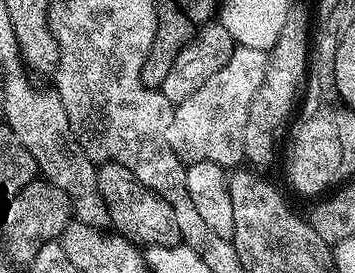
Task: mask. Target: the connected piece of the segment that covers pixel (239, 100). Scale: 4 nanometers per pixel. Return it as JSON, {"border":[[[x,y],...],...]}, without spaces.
{"border":[[[235,47],[234,53],[228,58],[228,62],[224,66],[220,66],[220,70],[216,70],[216,74],[212,74],[212,78],[208,78],[200,87],[190,96],[185,96],[174,109],[174,126],[172,129],[172,147],[183,161],[195,164],[196,162],[216,162],[220,167],[227,170],[233,169],[235,166],[241,165],[244,160],[244,130],[248,126],[248,110],[250,103],[255,100],[260,90],[260,86],[266,77],[268,67],[268,56],[266,52],[261,52],[255,48]]]}

